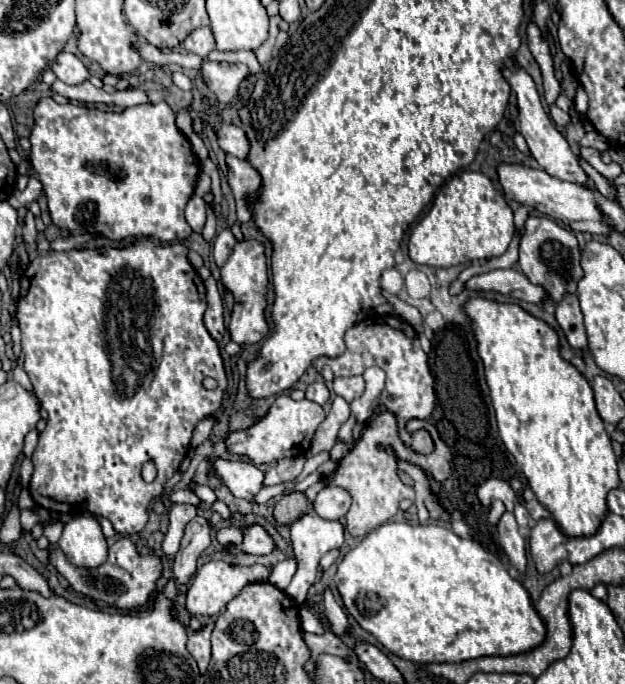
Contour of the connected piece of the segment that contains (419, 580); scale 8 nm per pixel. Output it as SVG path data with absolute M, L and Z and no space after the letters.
M387 522L369 532L355 548L351 548L337 566L335 584L343 598L347 612L357 620L357 624L373 634L391 654L421 664L435 664L435 662L463 662L481 656L513 656L517 652L525 652L525 648L533 648L533 644L541 644L541 636L545 636L545 628L541 628L541 616L537 616L535 608L531 606L529 592L523 588L521 582L509 576L505 566L497 556L483 550L475 540L463 540L455 536L449 528L441 524L407 524L407 522Z

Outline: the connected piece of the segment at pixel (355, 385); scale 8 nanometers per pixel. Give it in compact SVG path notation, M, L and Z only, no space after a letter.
M349 376L349 378L335 378L333 380L333 392L341 398L345 398L347 402L353 402L355 398L359 398L365 390L365 382L363 376Z

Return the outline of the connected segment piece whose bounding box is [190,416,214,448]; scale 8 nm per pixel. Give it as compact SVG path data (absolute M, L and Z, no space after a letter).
M212 416L198 422L197 428L195 428L195 432L193 432L190 442L190 446L192 448L198 447L203 440L207 440L209 438L212 431L212 423L214 423Z

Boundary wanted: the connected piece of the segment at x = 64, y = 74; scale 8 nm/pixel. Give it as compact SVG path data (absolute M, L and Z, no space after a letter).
M59 52L55 62L51 64L51 70L57 74L57 78L69 86L77 86L83 84L85 80L89 80L89 72L85 68L85 64L75 56L75 54L67 54L67 52Z

